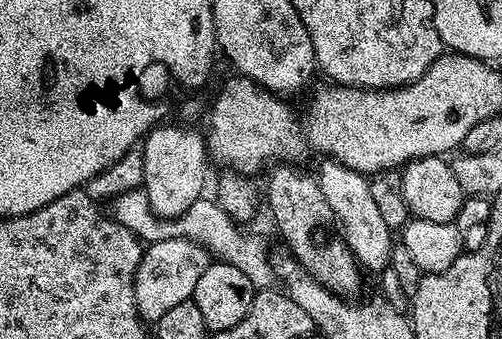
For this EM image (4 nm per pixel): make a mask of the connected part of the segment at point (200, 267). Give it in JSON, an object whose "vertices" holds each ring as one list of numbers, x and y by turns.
{"vertices":[[167,237,145,248,144,262,138,267,134,278,134,296,138,314,143,320,156,321,164,317,168,309,193,296,196,281,200,281,200,273,204,273,204,269,211,263,212,255,201,242,190,239]]}

